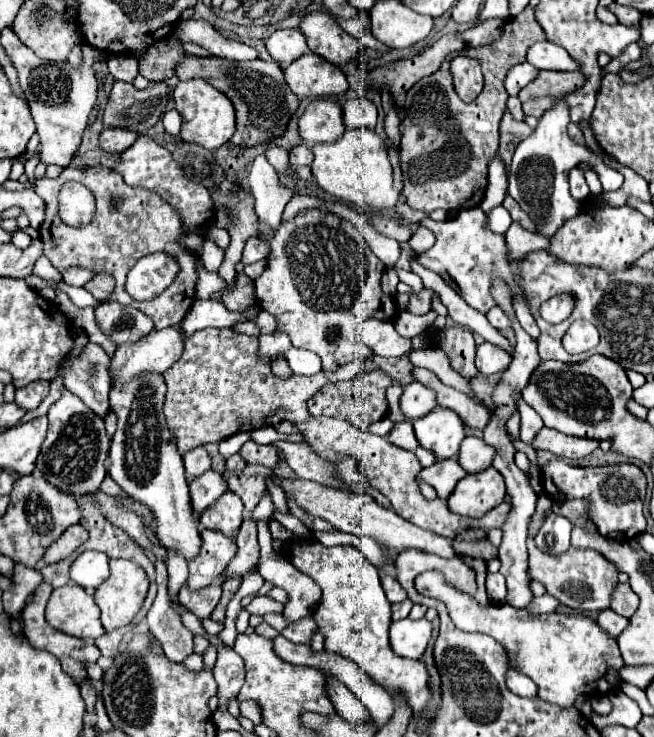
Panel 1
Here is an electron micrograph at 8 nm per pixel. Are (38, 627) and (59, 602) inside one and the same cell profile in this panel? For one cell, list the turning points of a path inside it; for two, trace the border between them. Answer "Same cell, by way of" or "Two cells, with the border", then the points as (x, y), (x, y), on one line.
Two cells, with the border (54, 588), (45, 611), (46, 620), (50, 623), (50, 626), (53, 626), (60, 632), (64, 632), (64, 634), (93, 641)

